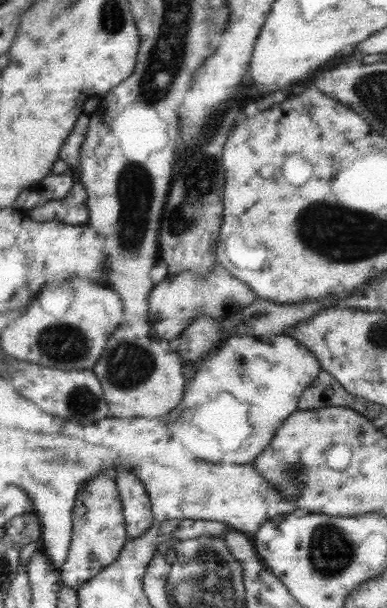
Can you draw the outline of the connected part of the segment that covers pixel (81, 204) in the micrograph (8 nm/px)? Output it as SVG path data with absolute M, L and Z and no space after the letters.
M74 179L66 198L41 202L28 211L32 221L54 221L64 225L86 225L89 223L87 193L82 182Z

